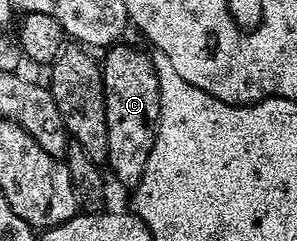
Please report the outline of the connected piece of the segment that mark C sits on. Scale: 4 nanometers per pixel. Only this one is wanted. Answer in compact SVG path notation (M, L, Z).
M123 43L108 47L107 57L101 60L105 118L109 126L107 164L109 172L111 168L121 183L134 186L141 182L149 162L149 150L153 150L155 125L159 123L159 87L152 57Z

